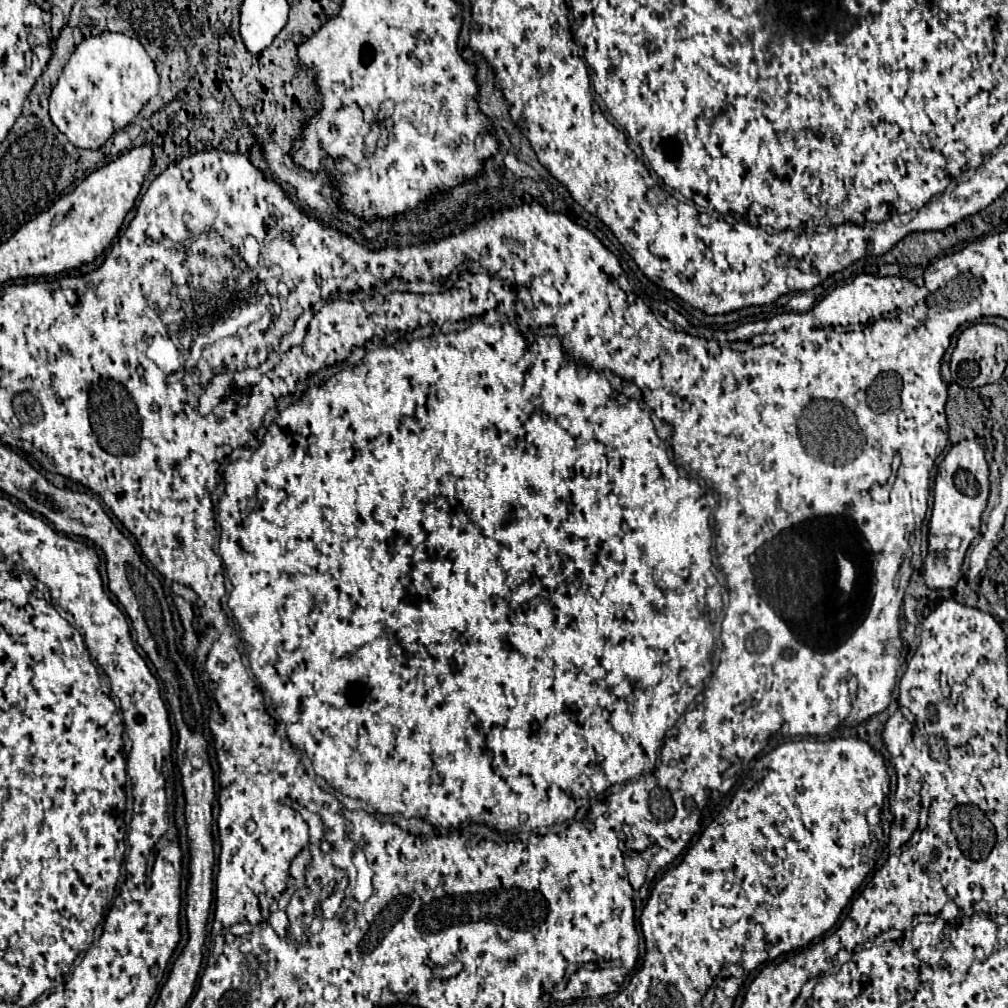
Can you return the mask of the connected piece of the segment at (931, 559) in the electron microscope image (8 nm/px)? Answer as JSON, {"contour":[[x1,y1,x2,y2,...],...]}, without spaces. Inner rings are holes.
{"contour":[[960,441,958,445,952,445,952,449,946,453,944,461,938,467,936,483,934,483,934,507,932,507,932,519,930,519,930,533,928,533,928,555,924,559,924,579,928,589,954,589,962,577,962,561,964,555,972,543,972,539,980,533,980,517,986,509,990,493,990,481,988,481,988,463,984,459,984,451,976,441]]}

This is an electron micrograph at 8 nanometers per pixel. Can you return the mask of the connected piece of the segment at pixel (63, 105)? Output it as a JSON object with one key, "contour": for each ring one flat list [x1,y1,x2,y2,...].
{"contour":[[106,31,104,35,84,39,64,65,64,71,60,73,50,95,50,119,72,145,80,149,100,149,118,129,124,129,128,123,132,123,154,95,158,95,158,73,144,47,136,39,130,39,122,33]]}

